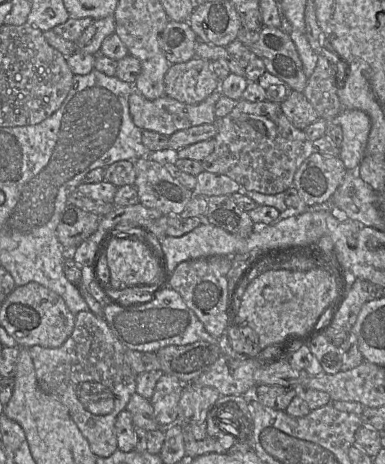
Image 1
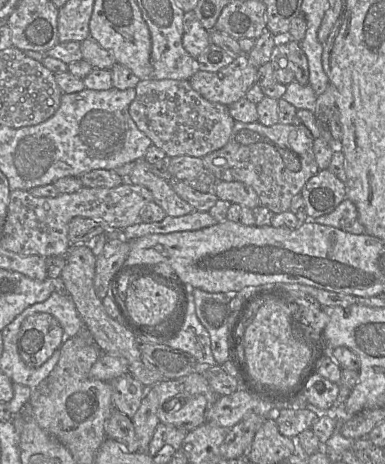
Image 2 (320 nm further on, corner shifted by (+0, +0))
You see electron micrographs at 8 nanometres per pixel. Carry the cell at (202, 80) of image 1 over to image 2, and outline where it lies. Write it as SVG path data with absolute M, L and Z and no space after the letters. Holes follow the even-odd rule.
M242 53L217 71L197 70L188 81L206 100L229 106L245 97L255 84L257 70L247 54Z

